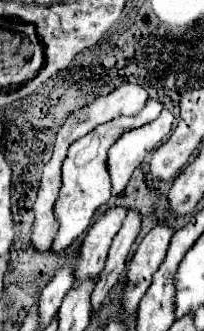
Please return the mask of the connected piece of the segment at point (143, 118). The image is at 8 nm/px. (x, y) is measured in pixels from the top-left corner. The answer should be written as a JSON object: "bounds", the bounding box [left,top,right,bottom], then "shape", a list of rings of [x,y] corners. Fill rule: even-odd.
{"bounds":[51,98,163,252],"shape":[[[149,98],[147,106],[139,114],[135,114],[135,116],[119,116],[119,118],[107,122],[107,124],[101,124],[99,128],[95,128],[93,132],[89,132],[87,136],[75,140],[69,146],[67,158],[63,162],[63,168],[61,168],[61,192],[59,192],[55,210],[53,210],[55,216],[57,216],[57,222],[59,222],[59,230],[57,230],[57,236],[55,236],[53,246],[51,246],[53,252],[67,250],[91,226],[93,216],[99,210],[99,206],[109,202],[109,198],[111,198],[111,182],[109,182],[109,174],[107,174],[107,168],[105,168],[107,150],[117,142],[117,138],[123,132],[139,128],[143,124],[149,124],[151,120],[155,120],[161,114],[161,110],[163,110],[163,106],[157,100]]]}

